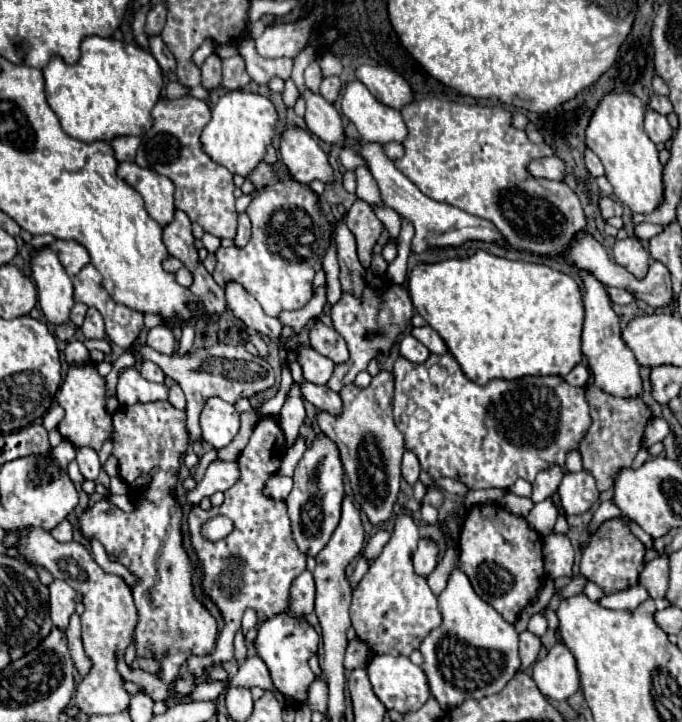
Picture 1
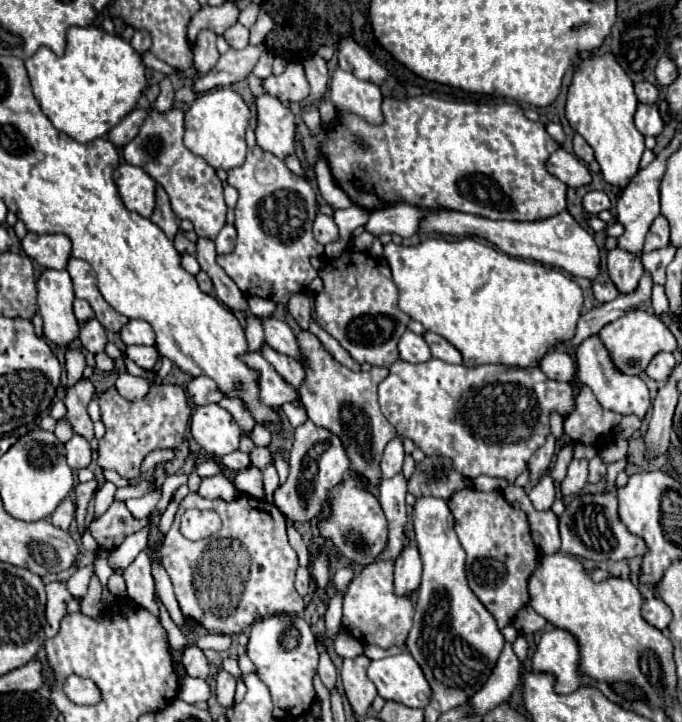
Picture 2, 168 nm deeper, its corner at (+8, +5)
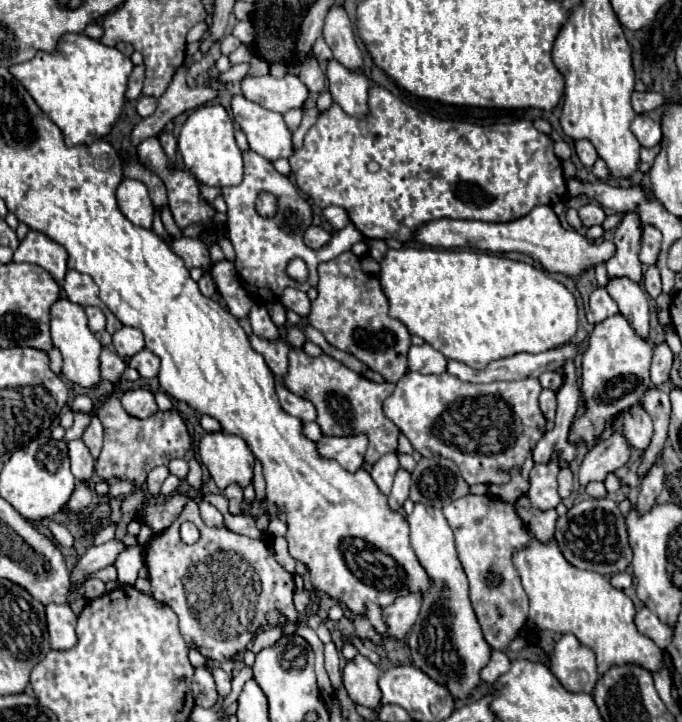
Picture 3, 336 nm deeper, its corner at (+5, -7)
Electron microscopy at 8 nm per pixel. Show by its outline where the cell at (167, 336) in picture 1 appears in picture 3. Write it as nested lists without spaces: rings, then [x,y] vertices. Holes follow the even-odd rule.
[[[120,328],[114,336],[112,336],[112,344],[116,348],[116,354],[122,358],[130,358],[134,356],[138,350],[144,348],[144,334],[138,328]]]

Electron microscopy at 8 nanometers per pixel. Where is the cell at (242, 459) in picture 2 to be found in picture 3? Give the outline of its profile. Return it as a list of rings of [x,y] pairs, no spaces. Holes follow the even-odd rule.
[[[230,484],[224,490],[224,496],[230,500],[230,512],[236,514],[242,508],[242,488],[240,488],[240,484]]]

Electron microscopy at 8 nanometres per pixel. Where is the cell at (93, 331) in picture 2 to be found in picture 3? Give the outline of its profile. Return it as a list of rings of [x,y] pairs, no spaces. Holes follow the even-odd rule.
[[[102,348],[100,352],[100,374],[104,378],[108,378],[110,382],[116,382],[124,370],[126,362],[116,354],[116,352],[110,352],[108,348]]]

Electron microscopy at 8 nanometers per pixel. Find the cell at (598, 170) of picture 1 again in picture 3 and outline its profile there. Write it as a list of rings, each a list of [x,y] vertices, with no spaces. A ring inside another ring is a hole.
[[[578,140],[574,148],[576,148],[576,154],[578,154],[580,162],[582,162],[586,168],[592,168],[594,162],[598,160],[598,154],[596,154],[594,146],[592,146],[588,140]]]

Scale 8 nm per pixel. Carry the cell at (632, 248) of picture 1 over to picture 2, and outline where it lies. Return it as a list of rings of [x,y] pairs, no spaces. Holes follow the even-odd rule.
[[[615,248],[607,254],[607,272],[613,284],[617,286],[617,290],[621,294],[629,294],[639,284],[639,278],[643,274],[643,264],[639,256],[633,256],[631,252]]]

